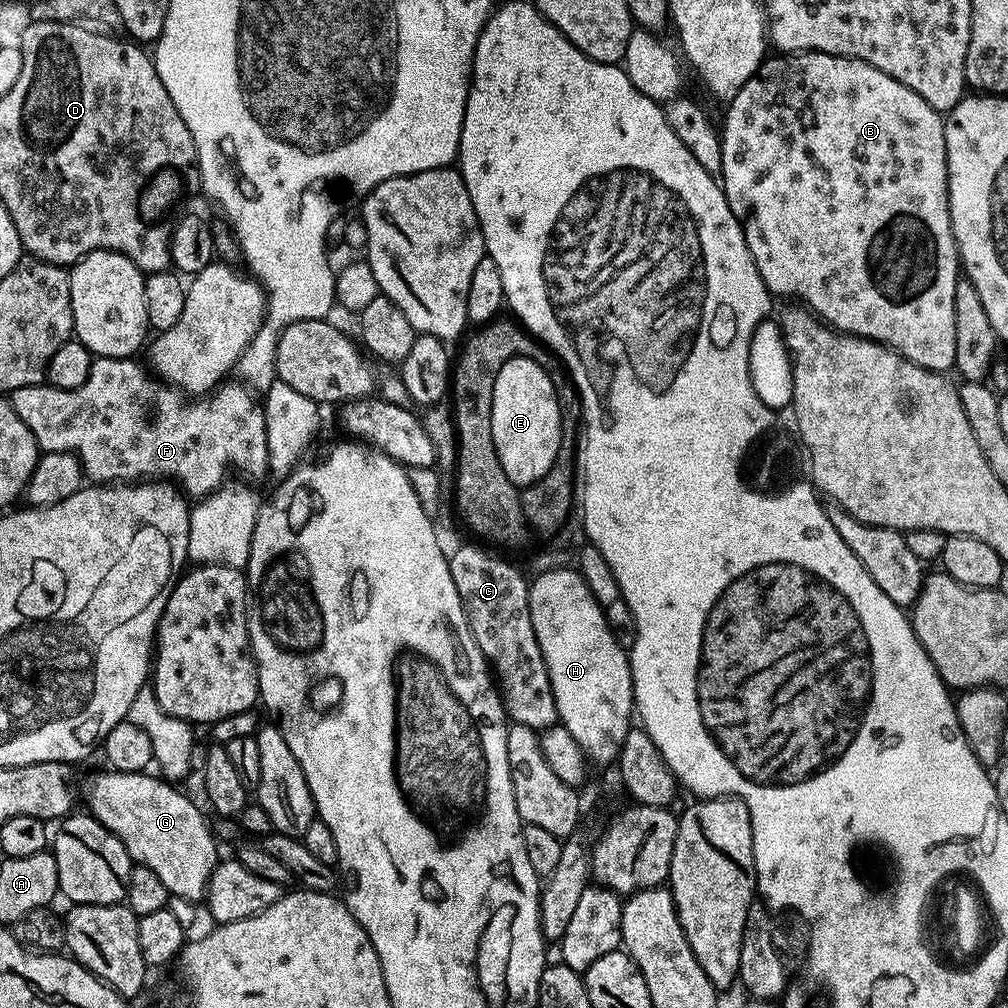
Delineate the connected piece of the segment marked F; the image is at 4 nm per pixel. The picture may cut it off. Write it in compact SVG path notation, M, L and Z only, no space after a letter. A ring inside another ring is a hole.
M109 356L93 359L90 374L82 386L74 390L54 388L47 382L22 386L10 393L12 408L18 418L26 422L30 434L34 434L41 453L74 454L84 465L85 477L96 484L167 478L178 485L185 497L203 498L212 495L229 479L231 468L241 472L245 476L241 477L248 482L269 475L264 405L247 384L224 382L203 398L185 398L177 389L154 378L153 373L138 361L136 358L119 360Z

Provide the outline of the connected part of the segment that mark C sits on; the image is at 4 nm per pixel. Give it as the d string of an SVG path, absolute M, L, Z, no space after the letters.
M468 542L461 543L460 549L454 553L454 558L448 560L450 578L454 578L454 590L458 590L458 598L462 602L464 617L468 623L470 634L482 650L484 659L494 677L494 683L504 704L504 715L509 721L522 726L530 726L537 730L548 728L557 723L554 690L550 686L550 674L546 670L546 662L542 658L542 650L536 641L534 626L530 623L530 598L528 597L529 581L512 564L499 560L487 552L489 549L475 548Z

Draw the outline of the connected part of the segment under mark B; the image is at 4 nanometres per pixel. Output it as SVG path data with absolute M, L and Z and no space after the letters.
M802 52L799 54L776 54L776 57L765 59L759 70L747 80L738 90L738 94L733 100L727 101L728 113L724 116L722 123L722 187L724 197L730 206L730 210L736 215L744 229L744 241L750 250L752 260L756 264L758 274L762 282L767 286L769 293L773 297L793 296L793 301L807 306L815 312L829 328L835 328L837 332L847 332L849 336L865 336L868 340L873 340L879 344L887 344L898 354L902 354L910 362L922 366L931 372L947 373L954 365L954 286L958 279L958 253L956 250L956 239L952 233L952 223L950 222L950 206L948 205L948 163L946 162L946 134L944 133L945 117L926 102L910 86L898 82L890 74L870 66L864 60L853 60L850 56L831 56L825 52Z

